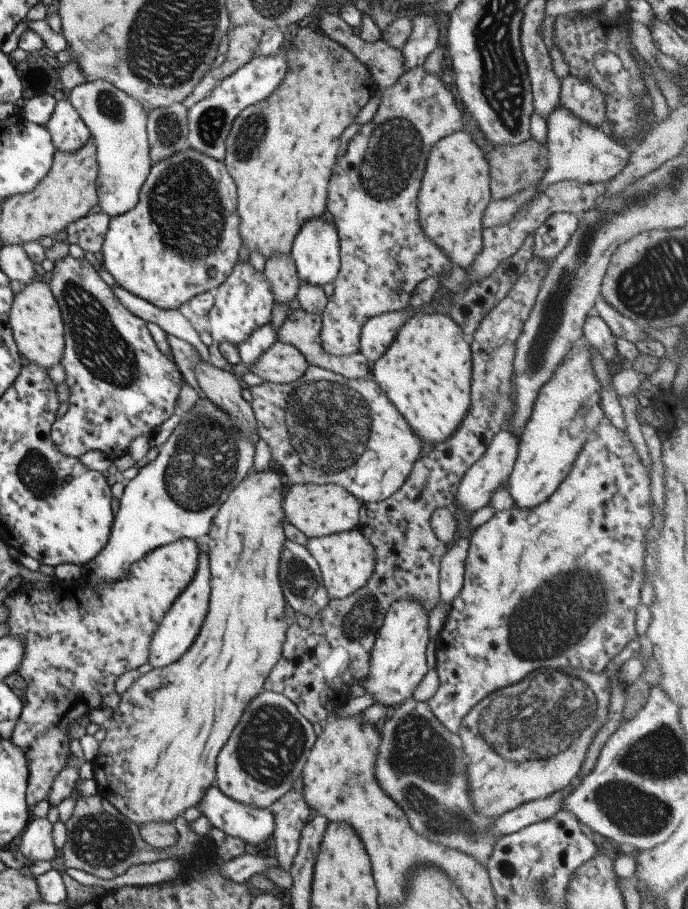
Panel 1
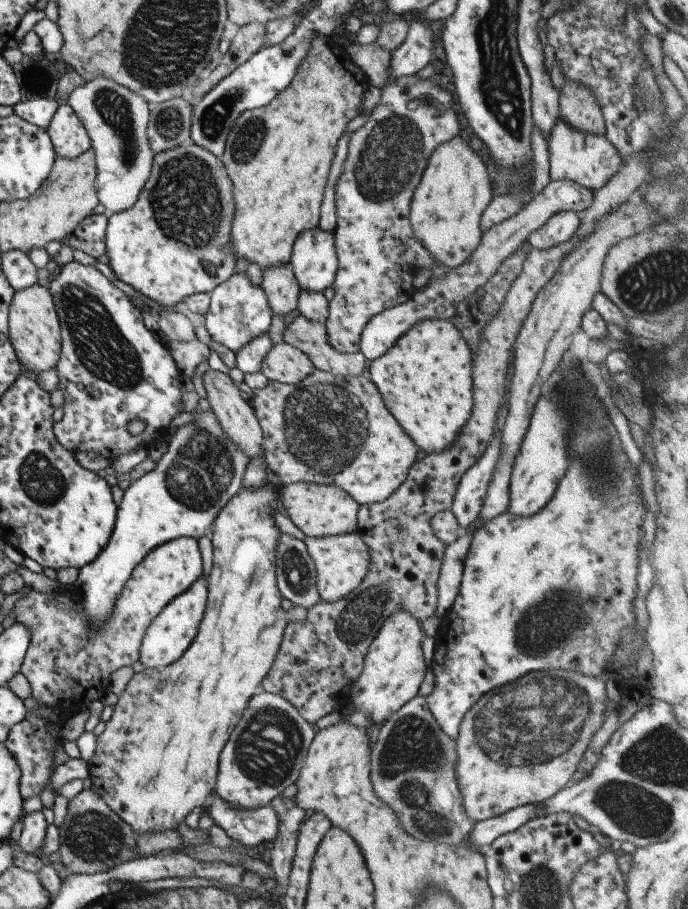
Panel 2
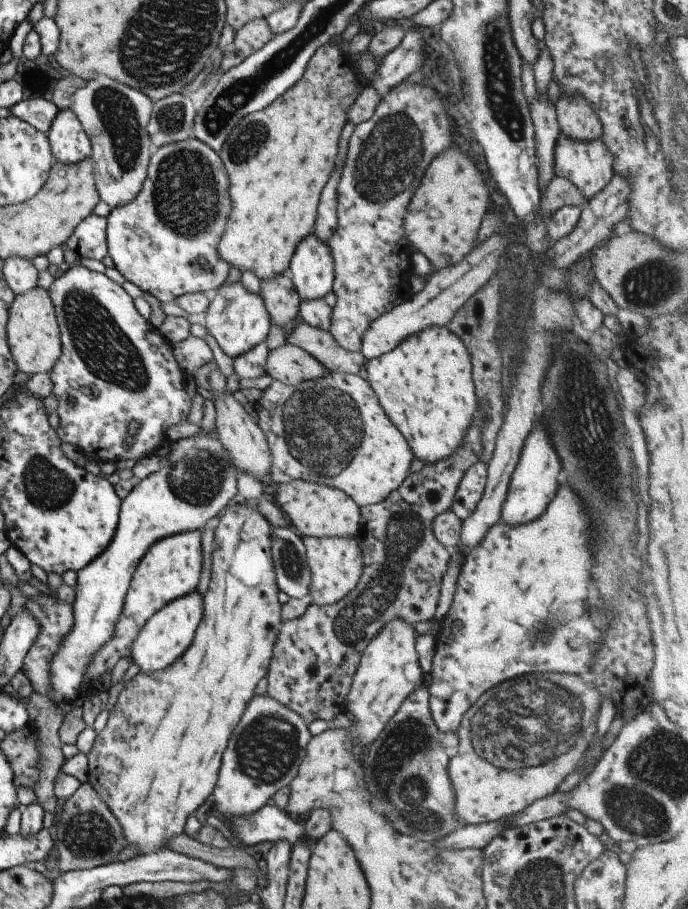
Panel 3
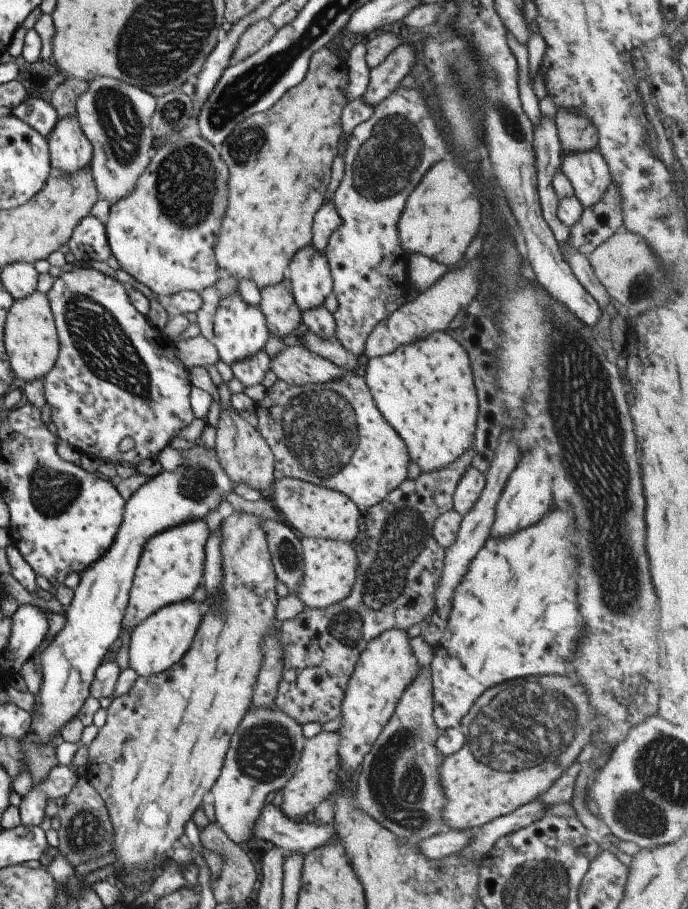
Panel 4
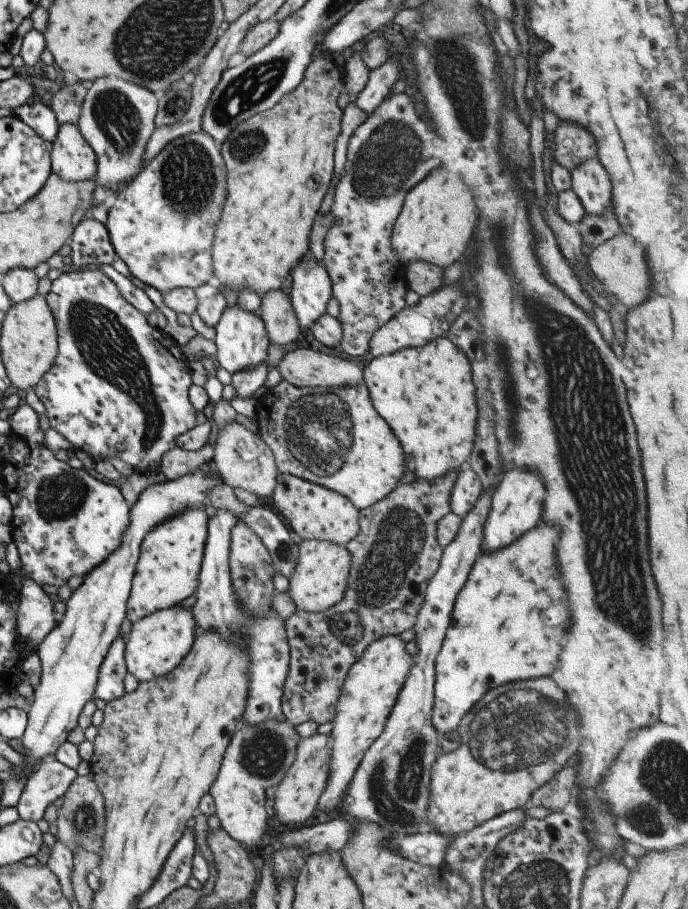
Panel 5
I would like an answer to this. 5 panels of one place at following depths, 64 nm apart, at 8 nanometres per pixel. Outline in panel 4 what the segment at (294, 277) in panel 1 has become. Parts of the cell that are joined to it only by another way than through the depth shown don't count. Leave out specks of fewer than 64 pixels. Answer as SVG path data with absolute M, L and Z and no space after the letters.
M285 279L274 286L266 286L260 289L260 294L259 306L266 316L269 334L276 338L286 338L295 334L294 330L302 321L301 312L288 280Z

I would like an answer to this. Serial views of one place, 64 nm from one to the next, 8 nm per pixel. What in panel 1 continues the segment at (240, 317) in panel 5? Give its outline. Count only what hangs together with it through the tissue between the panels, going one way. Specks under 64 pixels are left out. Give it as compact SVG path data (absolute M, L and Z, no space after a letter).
M236 260L232 274L217 286L214 293L214 308L208 315L208 324L212 338L216 344L222 341L230 342L234 346L244 342L256 328L269 324L275 300L270 290L270 284L262 272L257 271L249 261Z

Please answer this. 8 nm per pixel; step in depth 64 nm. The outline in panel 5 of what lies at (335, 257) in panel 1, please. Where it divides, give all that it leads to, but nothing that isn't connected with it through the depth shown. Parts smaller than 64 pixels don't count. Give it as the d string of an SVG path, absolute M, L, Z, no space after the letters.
M308 252L308 254L303 257L303 260L292 270L290 275L292 276L293 282L289 300L296 314L300 332L305 334L308 330L311 330L311 327L327 312L327 304L329 300L333 298L332 284L323 266L323 262L317 262L311 252Z

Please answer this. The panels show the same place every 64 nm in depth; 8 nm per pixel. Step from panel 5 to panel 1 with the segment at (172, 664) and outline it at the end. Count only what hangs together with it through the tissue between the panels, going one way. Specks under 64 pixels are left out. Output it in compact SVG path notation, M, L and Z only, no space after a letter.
M198 546L198 552L200 552L200 556L198 556L198 568L196 568L196 574L194 574L192 582L176 599L174 606L162 618L162 622L158 624L156 632L150 638L150 658L148 658L148 663L154 666L154 669L167 667L172 662L176 662L192 646L192 642L198 636L198 630L200 630L200 626L202 626L202 622L206 618L208 598L210 598L209 555L203 551L201 546Z

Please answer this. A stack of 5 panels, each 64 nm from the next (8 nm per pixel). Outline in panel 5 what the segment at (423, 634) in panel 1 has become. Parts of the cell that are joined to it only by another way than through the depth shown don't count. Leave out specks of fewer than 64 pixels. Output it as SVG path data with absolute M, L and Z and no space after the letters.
M389 635L375 641L361 655L361 658L350 668L346 676L344 685L335 705L335 716L332 720L332 732L329 734L329 748L331 749L331 764L329 776L324 792L320 796L317 807L324 812L330 812L338 809L342 802L346 787L352 781L363 755L368 748L376 741L376 738L382 734L385 723L390 717L392 708L395 706L400 690L404 685L405 679L411 668L411 656L406 653L405 644L398 635Z

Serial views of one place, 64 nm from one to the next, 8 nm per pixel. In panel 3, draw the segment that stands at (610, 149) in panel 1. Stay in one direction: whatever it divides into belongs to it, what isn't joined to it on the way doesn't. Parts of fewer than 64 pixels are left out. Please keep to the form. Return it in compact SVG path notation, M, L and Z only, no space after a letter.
M562 132L558 134L558 142L556 142L556 150L554 150L554 176L567 178L574 184L585 197L584 202L596 196L612 180L615 173L614 158L612 158L610 150L606 148L606 144L602 142L602 138L588 142L588 140L568 138Z

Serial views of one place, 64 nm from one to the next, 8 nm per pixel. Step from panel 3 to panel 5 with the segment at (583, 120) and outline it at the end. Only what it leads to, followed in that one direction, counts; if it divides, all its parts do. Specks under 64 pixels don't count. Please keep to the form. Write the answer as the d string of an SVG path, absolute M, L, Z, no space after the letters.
M560 121L554 142L555 160L568 171L598 157L595 139L582 126Z

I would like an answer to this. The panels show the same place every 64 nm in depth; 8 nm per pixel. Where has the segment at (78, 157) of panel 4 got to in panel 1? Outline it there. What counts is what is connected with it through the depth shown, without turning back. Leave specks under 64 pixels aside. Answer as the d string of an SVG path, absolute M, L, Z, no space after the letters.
M59 100L46 122L55 150L76 152L90 140L90 130L76 108L67 100Z

